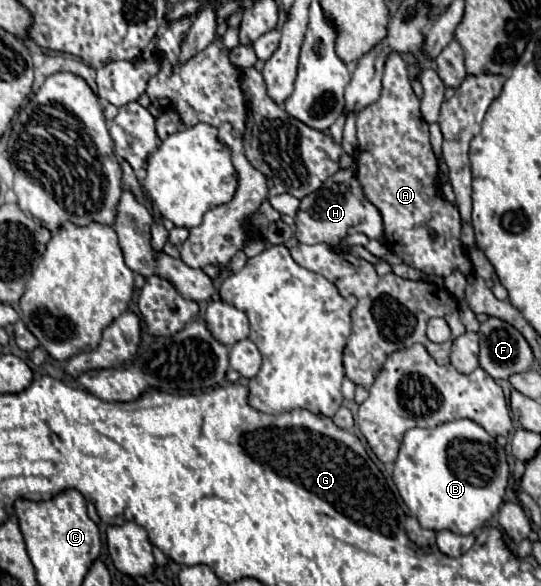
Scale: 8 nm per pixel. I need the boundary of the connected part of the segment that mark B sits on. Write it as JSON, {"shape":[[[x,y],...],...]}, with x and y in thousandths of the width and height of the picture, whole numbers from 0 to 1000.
{"shape":[[[837,717],[804,730],[760,730],[749,741],[730,785],[726,823],[782,901],[874,911],[930,860],[941,792],[933,768],[885,724]]]}

